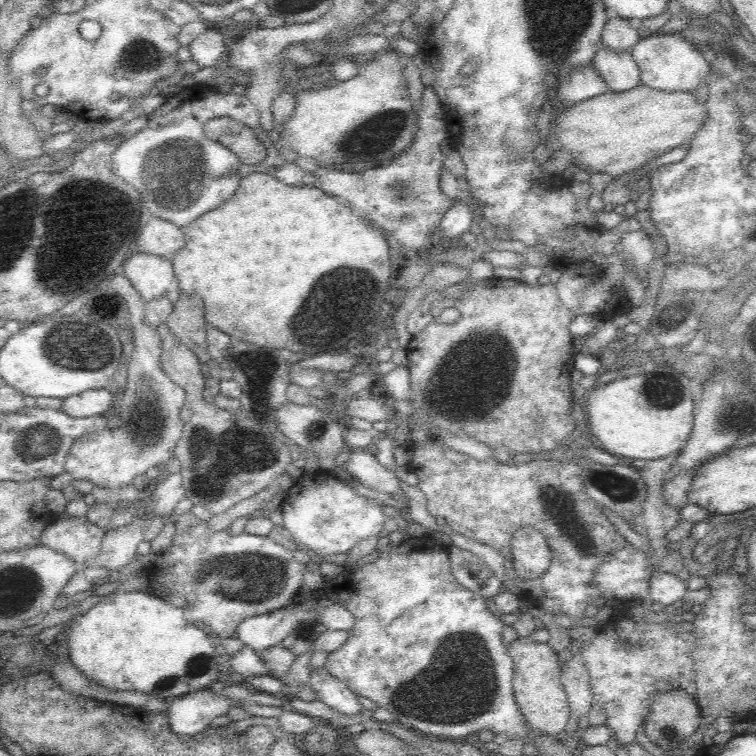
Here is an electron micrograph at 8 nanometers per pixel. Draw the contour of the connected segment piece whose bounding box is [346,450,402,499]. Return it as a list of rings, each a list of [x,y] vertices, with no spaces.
[[[358,450],[358,452],[351,452],[349,456],[346,470],[357,481],[366,487],[375,489],[382,499],[388,499],[394,494],[396,498],[402,495],[399,487],[400,476],[394,476],[396,472],[380,465],[374,453]]]

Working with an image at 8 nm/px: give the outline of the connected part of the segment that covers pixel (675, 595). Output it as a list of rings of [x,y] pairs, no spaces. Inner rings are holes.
[[[655,571],[649,579],[649,596],[654,603],[660,602],[668,610],[669,605],[682,599],[687,591],[686,582],[673,571]]]

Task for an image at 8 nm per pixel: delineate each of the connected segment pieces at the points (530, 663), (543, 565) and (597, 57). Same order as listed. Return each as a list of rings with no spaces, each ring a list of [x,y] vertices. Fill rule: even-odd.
[[[519,636],[507,644],[507,651],[514,661],[512,684],[516,704],[528,726],[542,735],[557,735],[565,730],[571,717],[570,707],[561,679],[562,664],[552,645]]]
[[[520,528],[511,540],[513,565],[522,580],[539,581],[550,564],[551,551],[544,535],[535,528]]]
[[[598,44],[591,66],[604,79],[608,91],[624,92],[640,84],[640,71],[631,51]]]

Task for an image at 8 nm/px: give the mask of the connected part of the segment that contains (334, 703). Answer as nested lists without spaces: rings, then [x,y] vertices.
[[[323,667],[316,668],[312,672],[309,687],[316,695],[315,700],[321,700],[324,704],[330,706],[334,712],[348,716],[365,713],[358,699],[359,696],[352,692],[345,682],[326,672]]]

